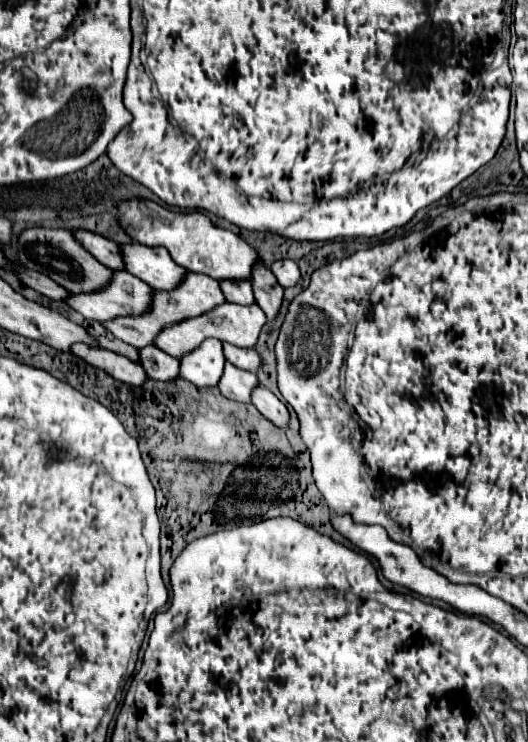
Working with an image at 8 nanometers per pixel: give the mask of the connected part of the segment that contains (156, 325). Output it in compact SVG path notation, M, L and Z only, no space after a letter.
M185 273L185 277L181 279L181 283L171 289L171 291L157 291L153 289L153 301L149 311L141 313L141 315L125 315L125 317L115 317L109 321L103 321L101 325L111 331L117 339L141 349L145 345L151 345L153 339L157 337L157 331L161 331L161 327L167 327L169 323L181 321L185 317L193 317L193 315L201 315L203 311L213 309L217 303L223 303L225 297L221 295L219 289L219 281L209 279L209 275L201 275L201 273Z

